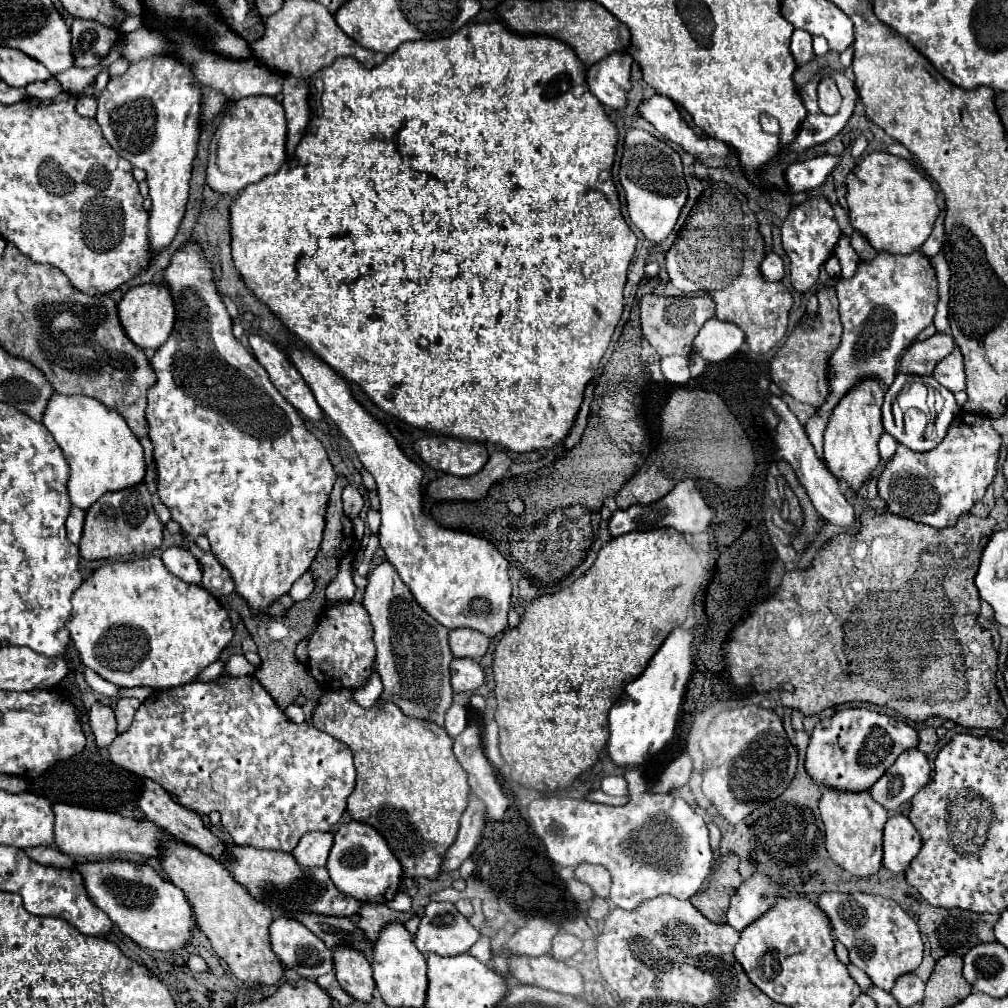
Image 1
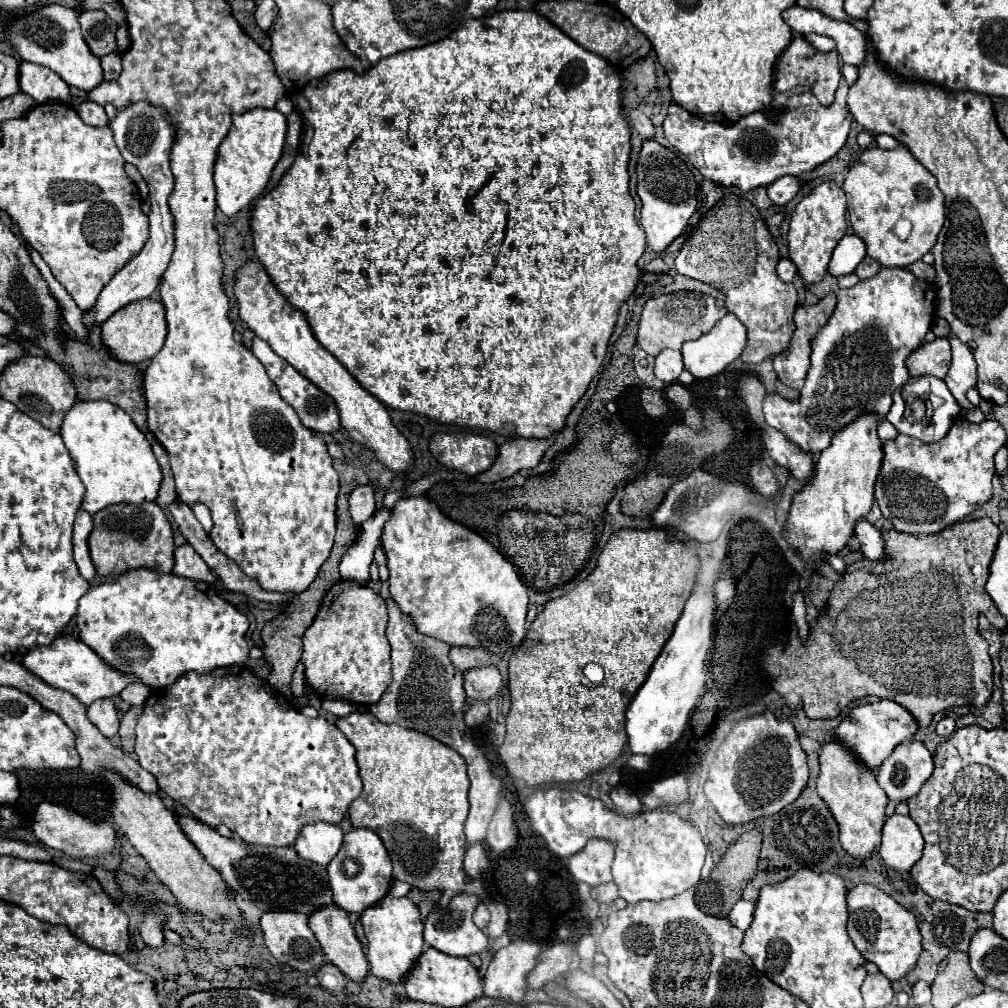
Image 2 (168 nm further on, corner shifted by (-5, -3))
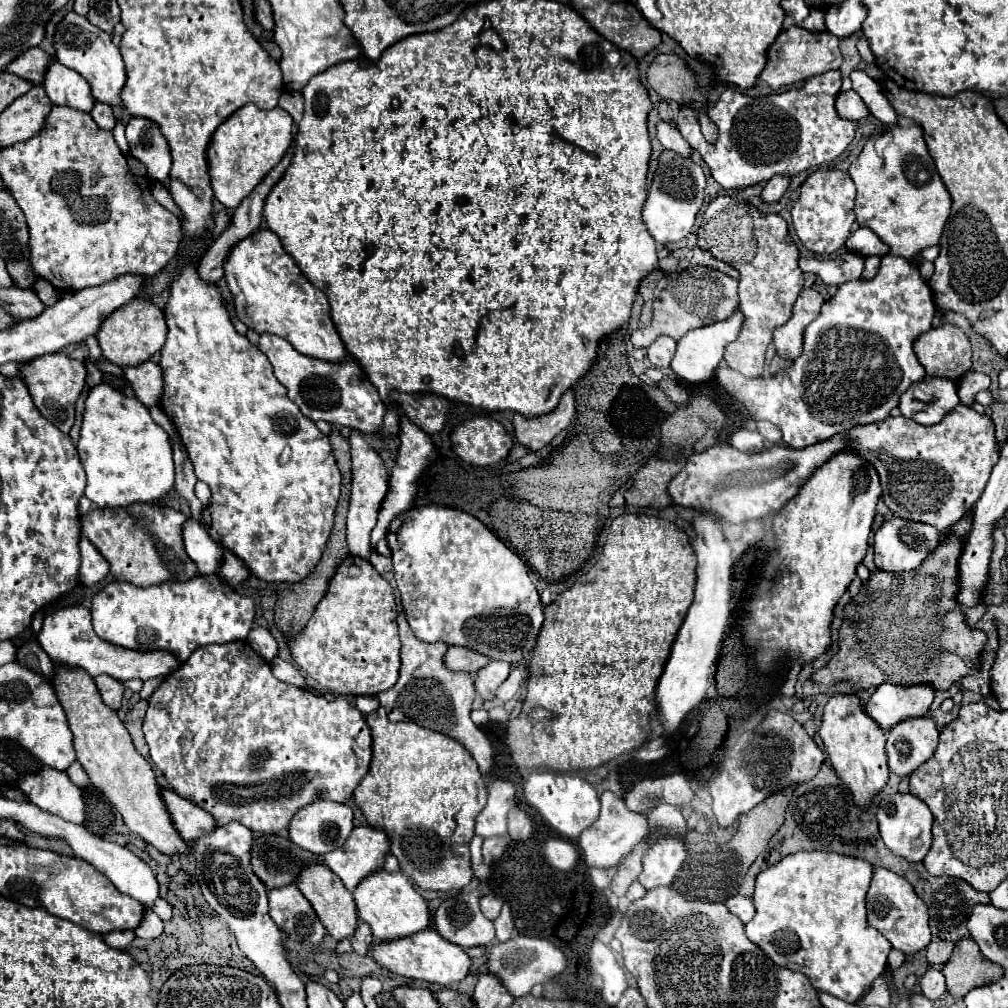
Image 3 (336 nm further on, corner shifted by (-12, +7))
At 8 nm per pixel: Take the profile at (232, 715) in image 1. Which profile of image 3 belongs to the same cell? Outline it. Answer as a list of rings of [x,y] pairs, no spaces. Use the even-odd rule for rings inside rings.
[[[227,643],[227,647],[199,647],[187,663],[181,663],[179,669],[175,669],[171,675],[165,677],[165,681],[155,689],[155,693],[149,697],[149,709],[143,719],[143,733],[145,741],[149,745],[149,755],[155,767],[165,775],[167,783],[185,799],[193,801],[195,805],[203,807],[207,813],[215,817],[219,825],[227,825],[231,821],[243,823],[251,831],[259,833],[279,833],[289,827],[295,813],[305,807],[307,803],[315,801],[335,801],[335,803],[347,803],[355,791],[355,787],[361,783],[361,779],[369,771],[371,761],[371,731],[365,723],[363,713],[359,713],[347,699],[333,699],[325,701],[321,695],[313,695],[311,691],[293,687],[289,683],[283,683],[273,677],[269,663],[257,655],[251,645],[245,643]]]

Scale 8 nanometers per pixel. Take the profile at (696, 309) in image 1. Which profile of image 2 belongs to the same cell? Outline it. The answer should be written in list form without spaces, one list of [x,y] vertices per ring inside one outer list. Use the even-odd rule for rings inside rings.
[[[676,291],[670,295],[652,297],[646,301],[640,329],[638,329],[638,345],[652,357],[660,353],[662,349],[680,349],[684,341],[698,339],[704,333],[708,333],[714,323],[728,313],[724,301],[698,293],[698,291]]]

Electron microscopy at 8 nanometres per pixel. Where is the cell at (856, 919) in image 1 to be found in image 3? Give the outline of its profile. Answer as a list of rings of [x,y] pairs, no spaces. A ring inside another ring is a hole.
[[[887,869],[873,871],[871,887],[867,893],[867,921],[891,943],[893,949],[899,949],[905,955],[913,955],[925,949],[931,941],[927,905],[915,895],[913,887],[903,877]]]

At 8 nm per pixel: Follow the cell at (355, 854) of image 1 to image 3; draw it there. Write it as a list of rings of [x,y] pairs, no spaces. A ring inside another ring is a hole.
[[[369,825],[355,827],[347,843],[335,851],[329,851],[323,857],[323,863],[353,893],[363,879],[383,869],[389,849],[391,841],[383,829]]]

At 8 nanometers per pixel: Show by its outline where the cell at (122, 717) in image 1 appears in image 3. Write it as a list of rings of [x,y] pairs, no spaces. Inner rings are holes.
[[[139,701],[139,703],[135,703],[135,705],[127,711],[125,727],[127,727],[127,731],[131,733],[131,739],[133,739],[135,749],[147,759],[147,757],[149,757],[149,749],[147,749],[147,743],[145,743],[145,739],[143,739],[143,731],[141,731],[141,723],[143,723],[145,711],[147,711],[147,701]]]

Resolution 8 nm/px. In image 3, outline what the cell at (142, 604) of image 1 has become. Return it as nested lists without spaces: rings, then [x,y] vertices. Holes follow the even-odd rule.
[[[197,575],[189,581],[167,581],[153,587],[137,587],[127,581],[111,581],[91,601],[93,629],[95,633],[119,647],[135,651],[169,651],[179,663],[185,663],[197,647],[225,645],[233,641],[245,641],[255,619],[255,603],[251,597],[237,593],[219,575]]]

